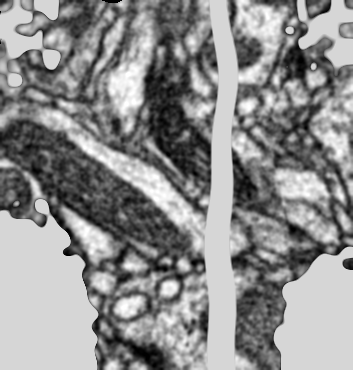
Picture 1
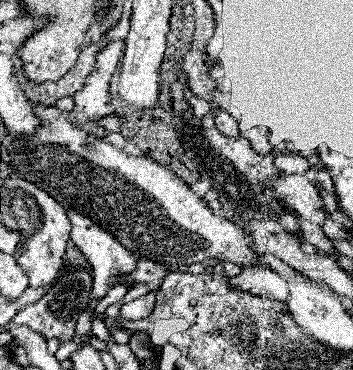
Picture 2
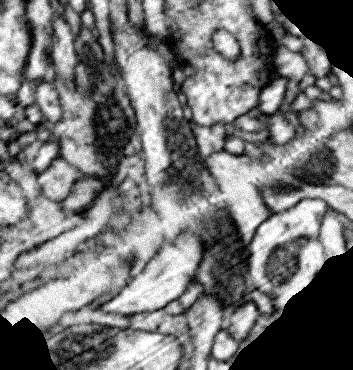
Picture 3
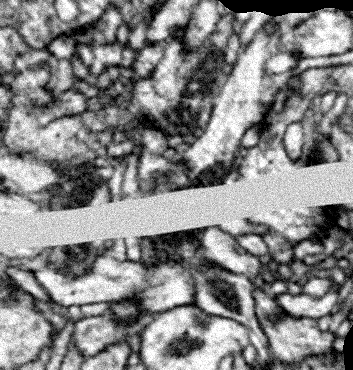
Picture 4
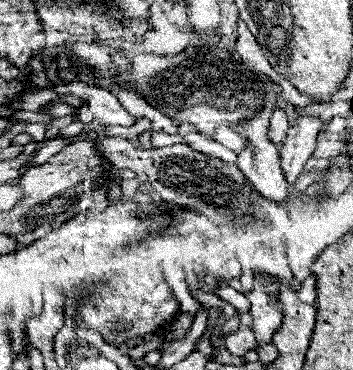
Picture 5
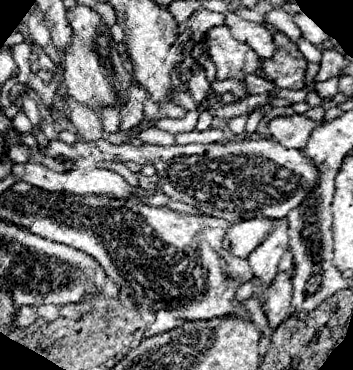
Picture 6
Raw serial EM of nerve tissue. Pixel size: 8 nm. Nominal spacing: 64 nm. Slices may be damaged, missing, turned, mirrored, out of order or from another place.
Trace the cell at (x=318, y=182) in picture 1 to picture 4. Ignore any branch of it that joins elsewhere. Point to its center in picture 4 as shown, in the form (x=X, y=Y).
(x=205, y=14)

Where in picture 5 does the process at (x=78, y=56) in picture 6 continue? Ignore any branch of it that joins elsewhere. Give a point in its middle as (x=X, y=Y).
(x=68, y=182)

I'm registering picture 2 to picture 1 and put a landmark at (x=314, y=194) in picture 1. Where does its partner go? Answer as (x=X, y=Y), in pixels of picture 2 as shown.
(x=297, y=194)

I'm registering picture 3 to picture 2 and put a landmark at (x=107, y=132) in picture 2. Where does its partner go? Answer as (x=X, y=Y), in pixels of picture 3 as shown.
(x=168, y=258)

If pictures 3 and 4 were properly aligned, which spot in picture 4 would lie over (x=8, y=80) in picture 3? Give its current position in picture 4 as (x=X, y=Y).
(x=131, y=23)

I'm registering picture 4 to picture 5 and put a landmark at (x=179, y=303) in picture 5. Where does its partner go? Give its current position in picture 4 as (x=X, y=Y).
(x=294, y=236)

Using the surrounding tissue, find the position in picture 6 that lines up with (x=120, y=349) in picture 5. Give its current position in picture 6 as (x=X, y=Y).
(x=250, y=26)

